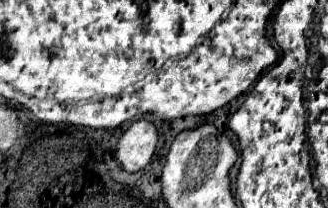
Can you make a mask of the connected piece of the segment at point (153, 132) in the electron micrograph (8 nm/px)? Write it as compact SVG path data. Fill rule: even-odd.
M133 121L117 143L117 161L125 171L139 171L147 167L159 143L159 129L147 121Z

